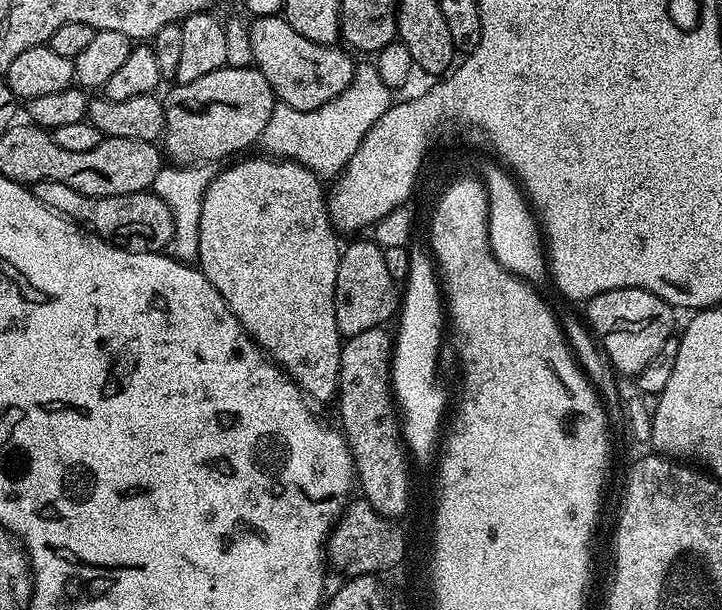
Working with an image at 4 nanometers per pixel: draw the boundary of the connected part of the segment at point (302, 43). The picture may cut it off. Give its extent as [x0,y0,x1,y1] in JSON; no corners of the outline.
[248,15,354,110]

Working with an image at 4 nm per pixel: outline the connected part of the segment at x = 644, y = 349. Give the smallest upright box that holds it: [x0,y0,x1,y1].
[587,288,674,378]

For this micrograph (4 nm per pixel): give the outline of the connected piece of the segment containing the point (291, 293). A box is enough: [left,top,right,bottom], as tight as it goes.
[198,154,342,401]

